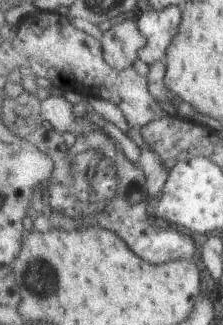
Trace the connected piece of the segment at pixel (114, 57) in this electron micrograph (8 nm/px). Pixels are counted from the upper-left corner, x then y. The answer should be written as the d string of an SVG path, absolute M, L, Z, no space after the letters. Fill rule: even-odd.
M118 20L104 32L101 39L104 60L113 69L121 72L131 68L135 60L140 59L140 52L147 45L147 38L137 28L137 20Z

